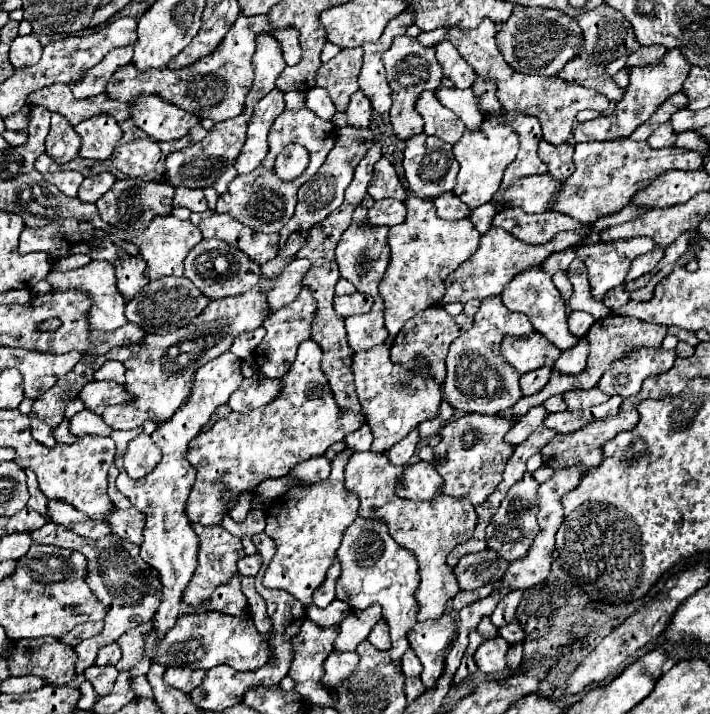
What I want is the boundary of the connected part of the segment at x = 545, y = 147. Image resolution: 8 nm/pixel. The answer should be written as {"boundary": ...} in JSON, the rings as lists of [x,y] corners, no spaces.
{"boundary":[[[541,140],[539,144],[539,158],[549,166],[549,176],[553,176],[559,182],[565,182],[573,174],[573,144],[561,144],[553,146]]]}

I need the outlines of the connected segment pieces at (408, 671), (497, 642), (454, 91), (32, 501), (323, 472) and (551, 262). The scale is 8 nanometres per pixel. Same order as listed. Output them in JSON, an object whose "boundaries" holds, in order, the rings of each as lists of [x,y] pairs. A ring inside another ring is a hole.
{"boundaries":[[[[409,648],[409,650],[403,654],[403,658],[401,658],[401,670],[403,670],[405,676],[419,676],[421,670],[423,670],[417,654],[415,654],[411,648]]],[[[495,636],[493,640],[485,640],[475,652],[475,662],[479,670],[485,674],[501,672],[507,666],[505,662],[507,650],[509,650],[509,644],[501,636]]],[[[439,88],[435,92],[437,100],[453,110],[463,122],[465,126],[471,130],[471,128],[479,128],[479,124],[483,122],[483,116],[481,116],[481,110],[477,108],[477,94],[473,92],[473,88],[467,88],[467,90],[459,90],[459,88]]],[[[27,472],[27,488],[29,488],[29,494],[31,494],[27,506],[33,508],[33,510],[37,510],[39,514],[43,514],[43,516],[47,518],[47,502],[49,502],[49,500],[47,500],[45,494],[39,490],[39,484],[37,484],[37,478],[33,476],[33,472]]],[[[325,456],[305,460],[297,464],[293,472],[289,472],[291,478],[299,478],[303,484],[315,484],[319,480],[325,480],[329,474],[331,474],[331,460],[327,460]]],[[[575,246],[551,254],[551,256],[541,264],[541,268],[543,268],[545,272],[549,272],[549,274],[555,274],[557,270],[567,272],[567,270],[569,270],[569,264],[573,262],[573,258],[575,258]]]]}

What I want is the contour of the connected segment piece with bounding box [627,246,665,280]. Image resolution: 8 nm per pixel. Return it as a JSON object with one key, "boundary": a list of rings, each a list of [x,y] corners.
{"boundary":[[[655,246],[651,252],[647,252],[643,256],[637,256],[633,260],[633,264],[631,264],[631,270],[627,274],[627,280],[637,280],[639,276],[651,272],[659,264],[659,260],[663,258],[663,254],[665,254],[665,250],[661,246]]]}

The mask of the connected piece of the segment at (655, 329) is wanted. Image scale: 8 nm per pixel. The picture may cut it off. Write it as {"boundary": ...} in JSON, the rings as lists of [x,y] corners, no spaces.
{"boundary":[[[611,314],[611,316],[603,318],[603,320],[597,320],[591,326],[591,330],[587,332],[591,354],[589,354],[589,362],[587,362],[585,372],[581,372],[577,376],[565,376],[563,372],[553,370],[549,384],[541,392],[533,394],[533,396],[523,396],[515,404],[515,408],[511,408],[509,416],[517,422],[517,420],[521,420],[521,416],[525,416],[529,412],[529,408],[533,408],[537,404],[543,404],[549,396],[563,394],[567,390],[589,390],[589,388],[597,386],[599,378],[605,374],[605,370],[611,366],[611,362],[615,358],[621,358],[625,352],[631,352],[631,350],[641,348],[641,346],[645,346],[645,348],[661,348],[663,338],[665,338],[665,326],[661,326],[661,324],[649,324],[649,322],[641,322],[641,320],[633,320],[633,318],[621,318],[621,316],[615,316],[615,314]]]}

